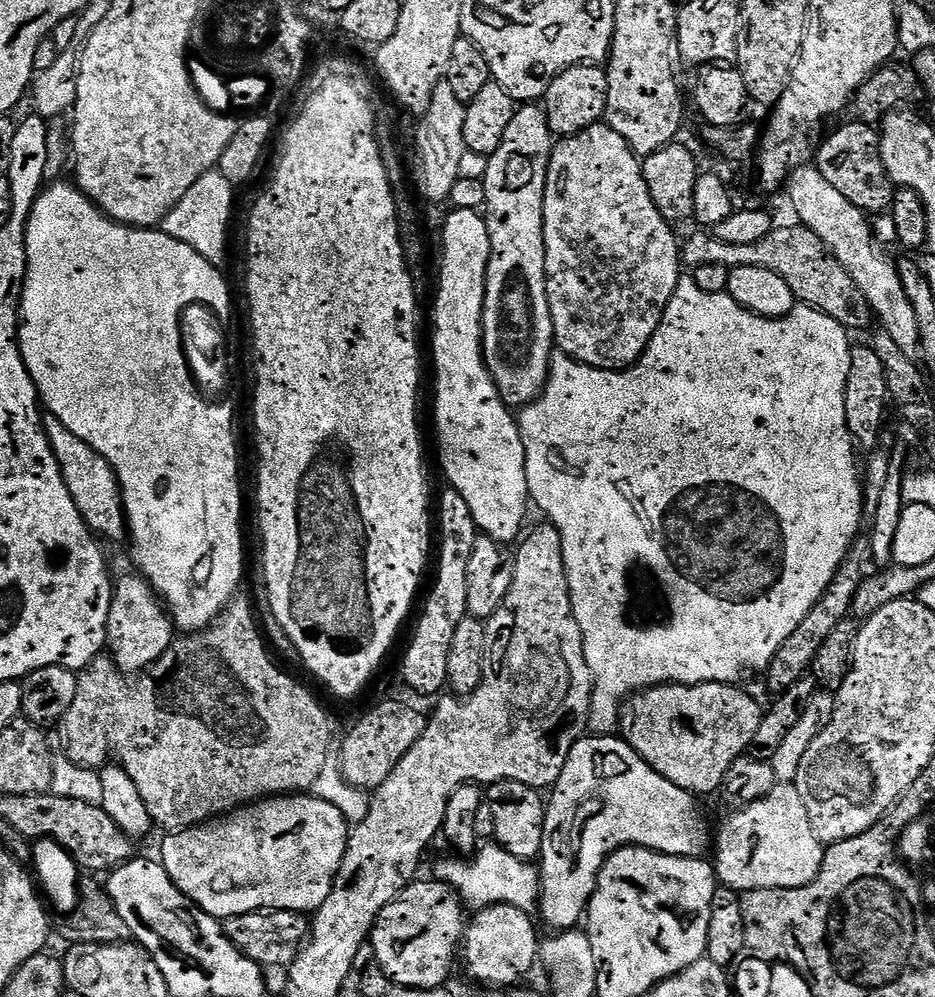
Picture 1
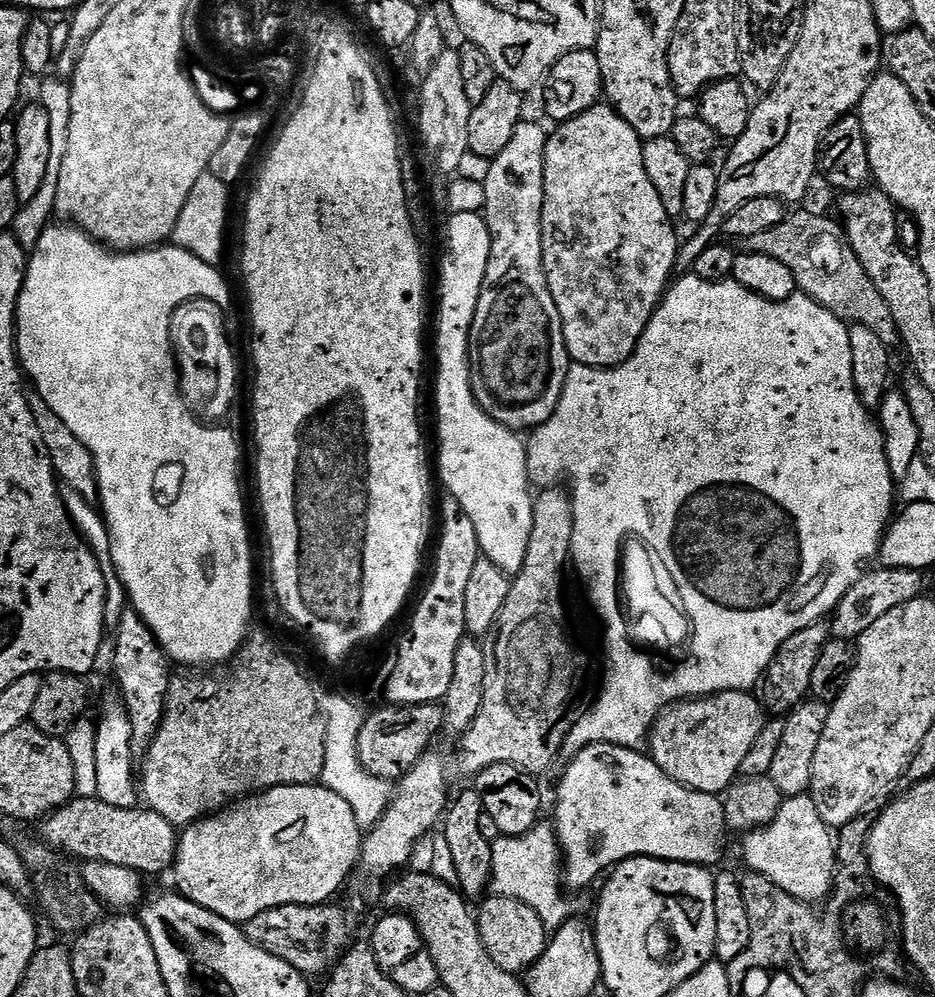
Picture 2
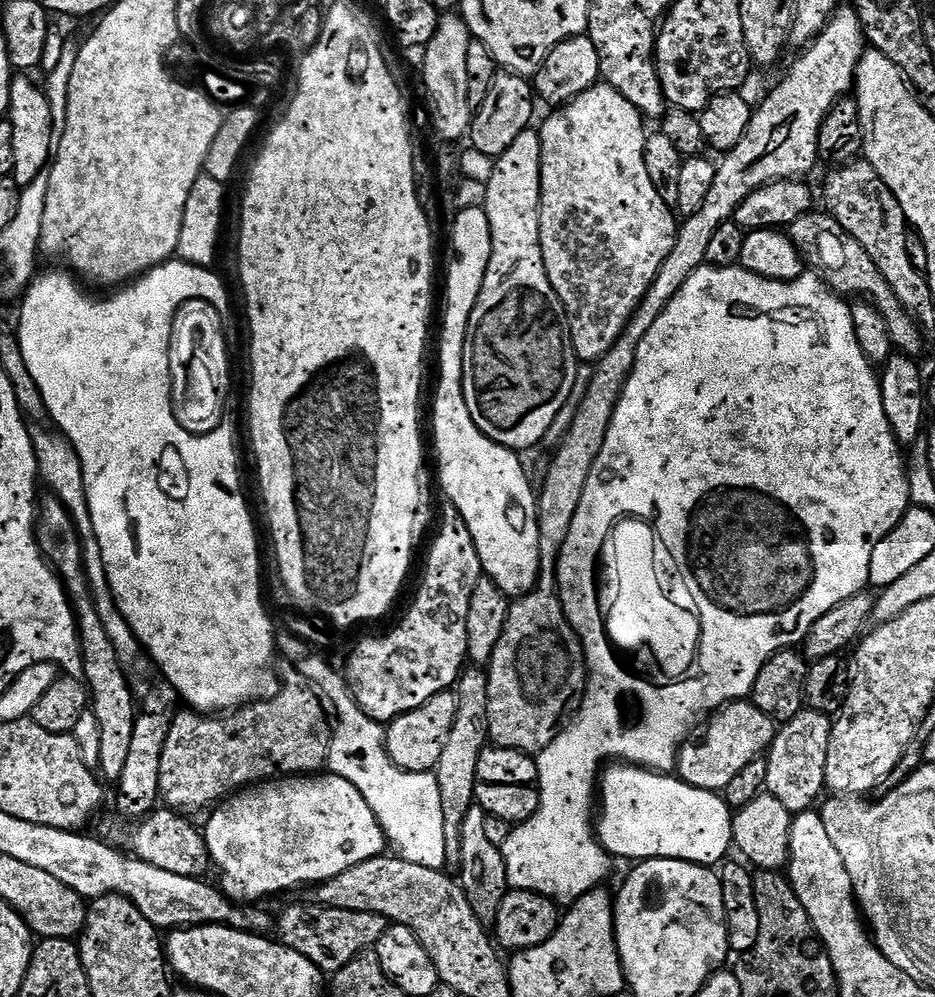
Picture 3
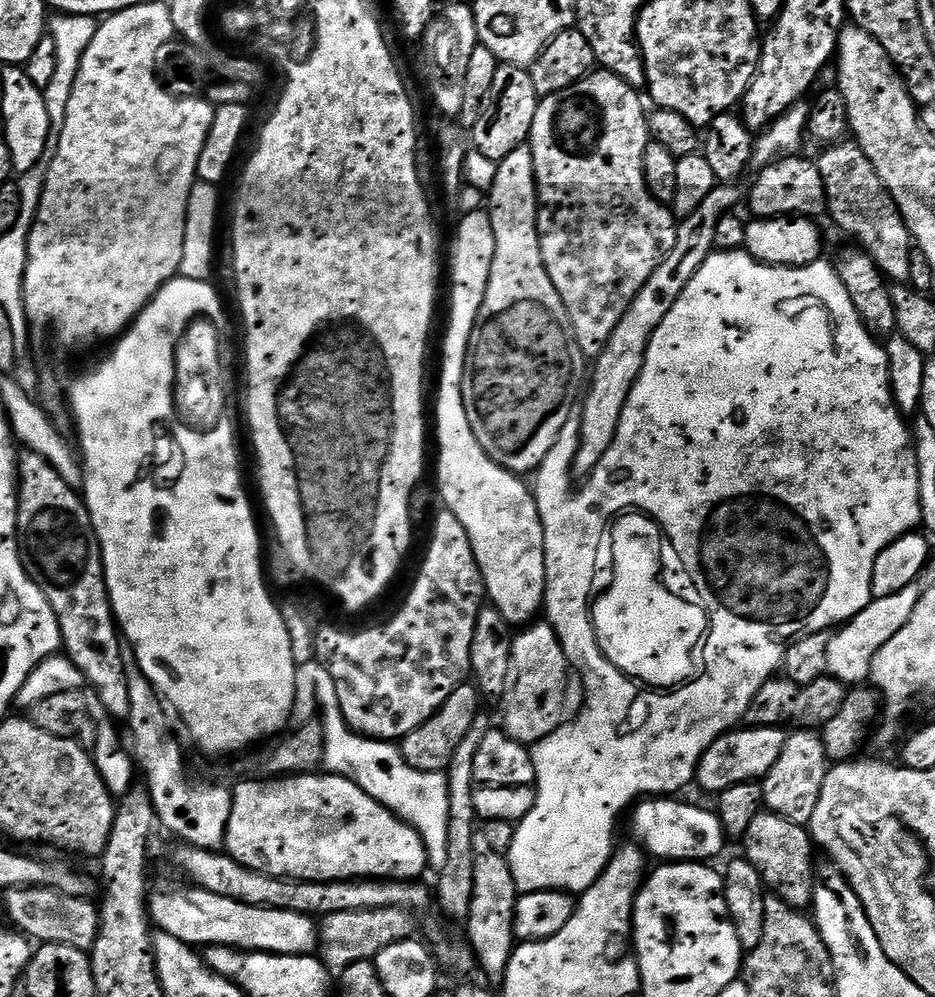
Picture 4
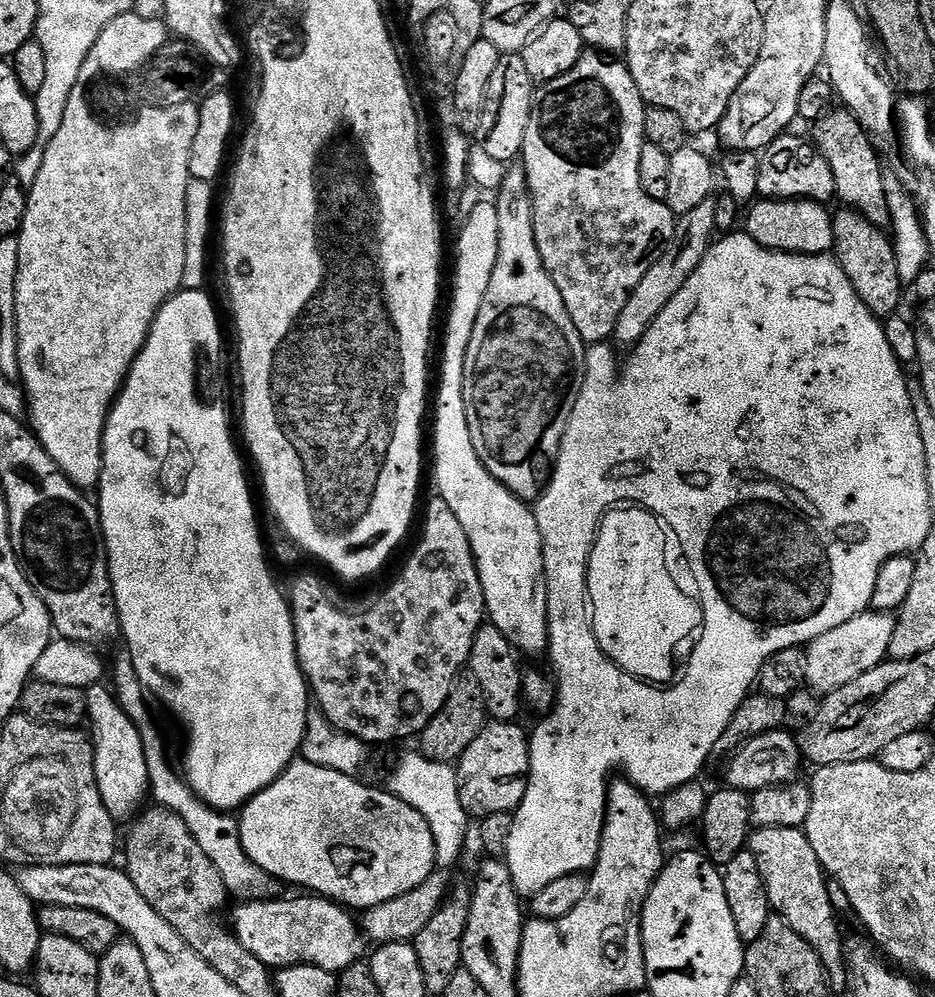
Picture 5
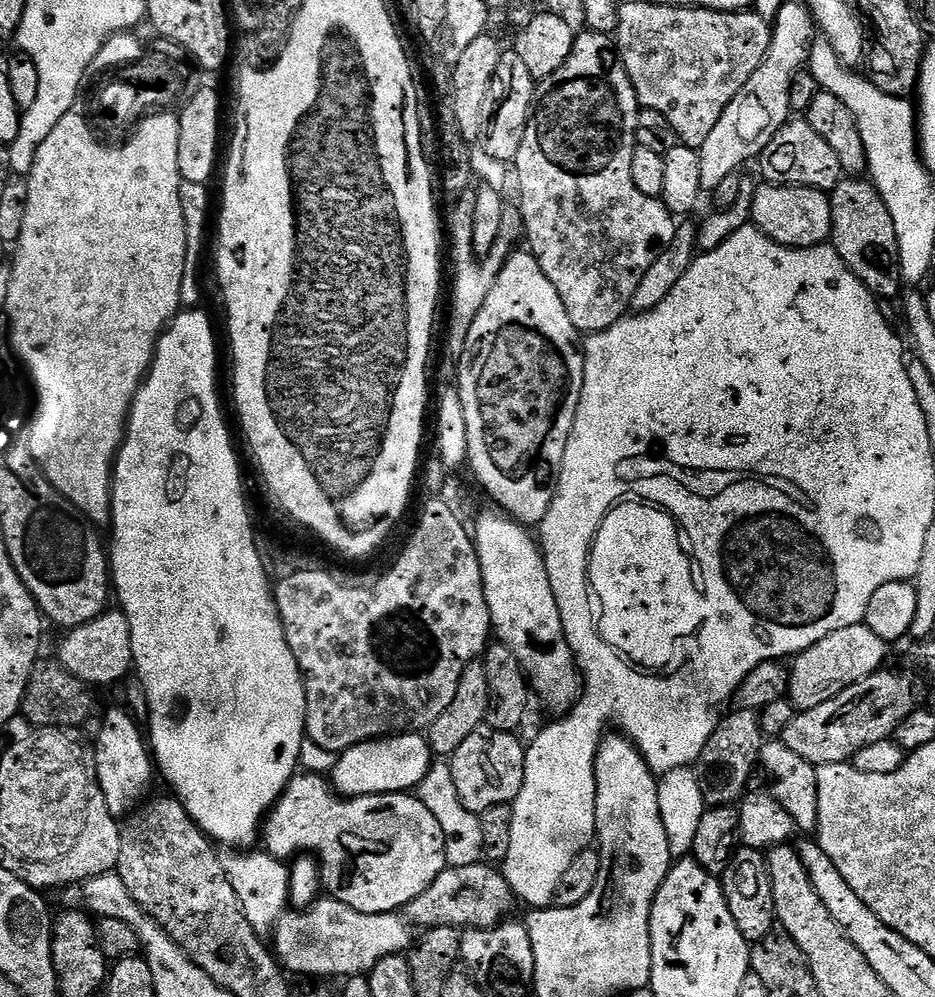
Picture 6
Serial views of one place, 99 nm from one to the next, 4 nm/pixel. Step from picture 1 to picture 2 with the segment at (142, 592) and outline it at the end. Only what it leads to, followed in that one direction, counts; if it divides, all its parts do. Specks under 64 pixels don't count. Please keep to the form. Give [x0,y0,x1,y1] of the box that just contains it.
[112,610,174,750]

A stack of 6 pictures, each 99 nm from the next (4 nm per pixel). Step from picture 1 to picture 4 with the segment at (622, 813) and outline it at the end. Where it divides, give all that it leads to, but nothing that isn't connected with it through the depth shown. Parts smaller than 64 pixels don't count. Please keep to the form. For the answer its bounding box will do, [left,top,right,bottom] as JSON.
[631,798,726,862]

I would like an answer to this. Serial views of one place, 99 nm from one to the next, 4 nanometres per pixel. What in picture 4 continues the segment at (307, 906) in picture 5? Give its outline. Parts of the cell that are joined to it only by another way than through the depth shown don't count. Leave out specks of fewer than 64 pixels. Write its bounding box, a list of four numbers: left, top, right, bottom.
[146,886,318,956]

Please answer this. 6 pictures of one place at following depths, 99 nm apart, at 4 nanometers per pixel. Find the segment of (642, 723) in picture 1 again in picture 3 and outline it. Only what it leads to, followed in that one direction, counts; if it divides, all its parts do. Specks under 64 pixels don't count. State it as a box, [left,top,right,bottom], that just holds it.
[675,702,777,793]

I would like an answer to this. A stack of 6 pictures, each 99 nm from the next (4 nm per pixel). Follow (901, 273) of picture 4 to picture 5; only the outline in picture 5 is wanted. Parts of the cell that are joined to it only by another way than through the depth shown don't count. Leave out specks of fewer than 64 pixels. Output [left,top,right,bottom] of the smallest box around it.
[810,106,892,229]

